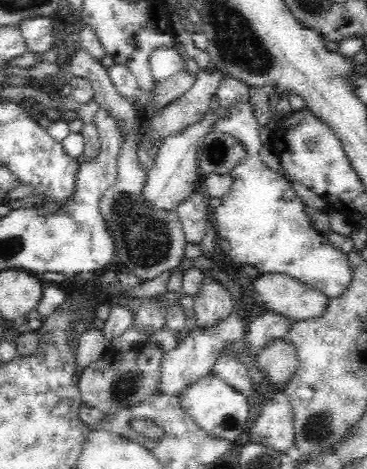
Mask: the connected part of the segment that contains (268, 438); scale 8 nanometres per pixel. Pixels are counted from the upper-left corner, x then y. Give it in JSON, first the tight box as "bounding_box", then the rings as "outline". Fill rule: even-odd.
{"bounding_box":[250,391,294,453],"outline":[[[284,391],[268,397],[262,407],[256,425],[250,431],[252,443],[272,447],[286,453],[294,445],[294,411],[288,395]]]}

